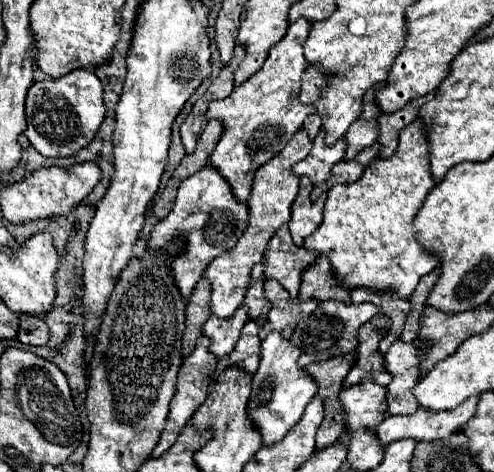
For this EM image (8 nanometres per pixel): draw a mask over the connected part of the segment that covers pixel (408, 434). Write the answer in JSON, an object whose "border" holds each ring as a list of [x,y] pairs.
{"border":[[[472,396],[466,404],[460,404],[460,408],[448,412],[428,412],[420,408],[410,416],[386,416],[376,434],[384,446],[402,438],[414,438],[416,442],[442,440],[458,432],[466,420],[474,416],[476,404],[478,396]]]}

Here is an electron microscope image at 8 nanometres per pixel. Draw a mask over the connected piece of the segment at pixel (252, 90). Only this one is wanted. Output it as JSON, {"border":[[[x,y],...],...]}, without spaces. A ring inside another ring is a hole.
{"border":[[[296,20],[284,38],[270,48],[260,72],[236,88],[228,98],[210,102],[206,110],[206,120],[220,120],[224,126],[222,138],[210,156],[210,166],[230,184],[238,202],[248,200],[254,172],[286,146],[286,142],[302,128],[306,116],[316,112],[312,106],[300,104],[296,98],[300,92],[300,76],[308,68],[302,52],[302,42],[308,38],[308,30],[308,20]]]}

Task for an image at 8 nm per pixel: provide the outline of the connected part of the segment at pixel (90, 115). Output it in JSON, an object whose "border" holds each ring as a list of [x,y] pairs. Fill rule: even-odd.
{"border":[[[74,70],[54,80],[34,82],[26,96],[26,138],[42,156],[72,156],[82,150],[104,120],[102,84],[92,70]]]}

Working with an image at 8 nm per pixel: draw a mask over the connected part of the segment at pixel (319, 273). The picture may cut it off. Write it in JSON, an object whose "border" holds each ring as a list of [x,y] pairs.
{"border":[[[318,258],[302,274],[298,300],[302,300],[302,302],[306,302],[306,300],[316,300],[316,302],[338,300],[338,302],[346,304],[346,302],[350,302],[350,292],[334,284],[332,274],[330,274],[330,262],[326,258]]]}

